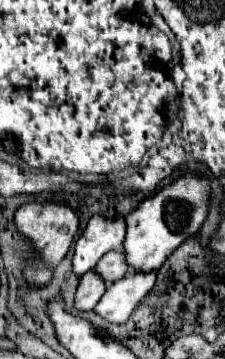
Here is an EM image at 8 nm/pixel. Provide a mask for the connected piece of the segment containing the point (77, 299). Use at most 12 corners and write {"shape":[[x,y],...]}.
{"shape":[[90,270],[80,278],[74,308],[92,310],[106,284]]}

